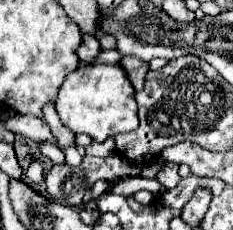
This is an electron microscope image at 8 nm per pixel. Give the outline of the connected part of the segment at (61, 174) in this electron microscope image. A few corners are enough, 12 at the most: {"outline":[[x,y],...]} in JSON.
{"outline":[[86,155],[78,167],[44,175],[48,197],[74,207],[98,179],[138,177],[142,165],[120,155]]}

